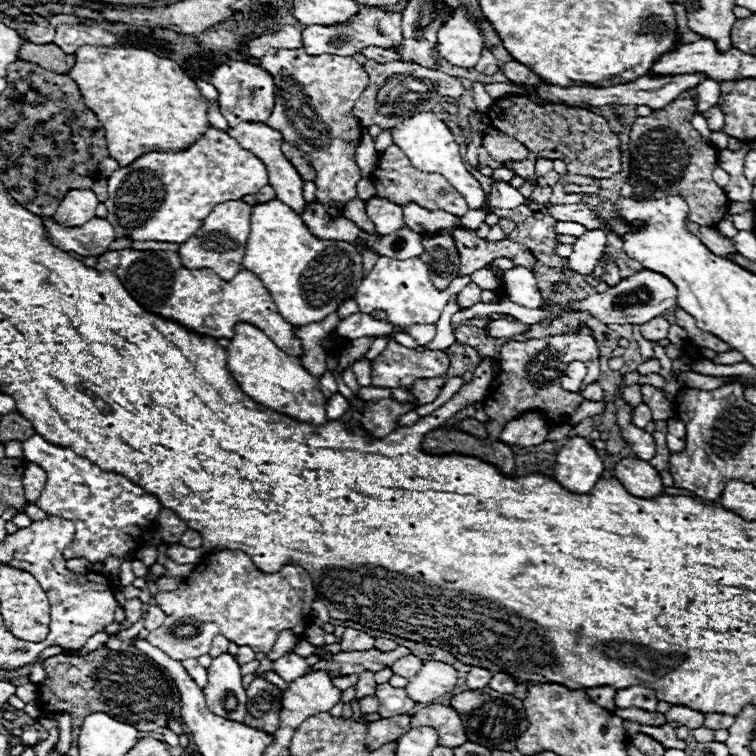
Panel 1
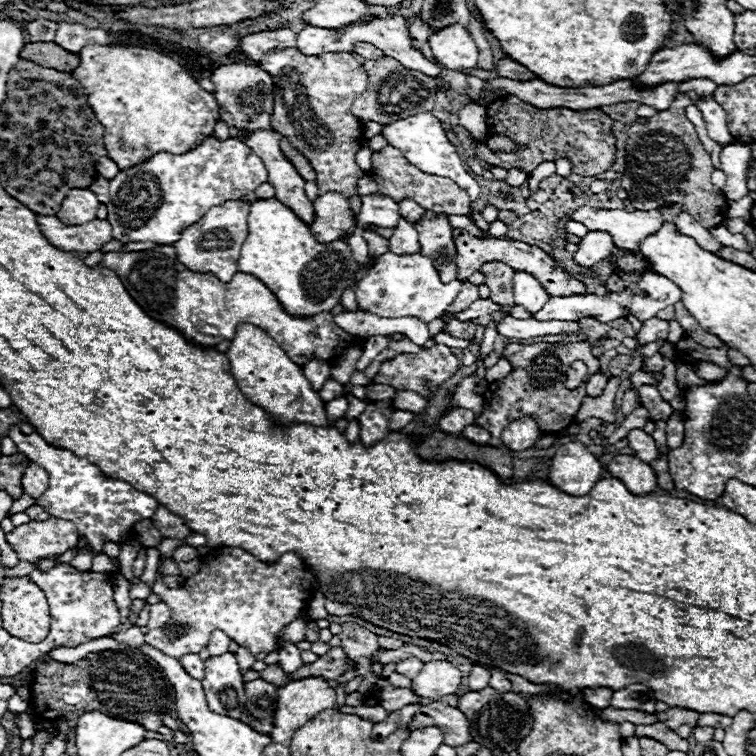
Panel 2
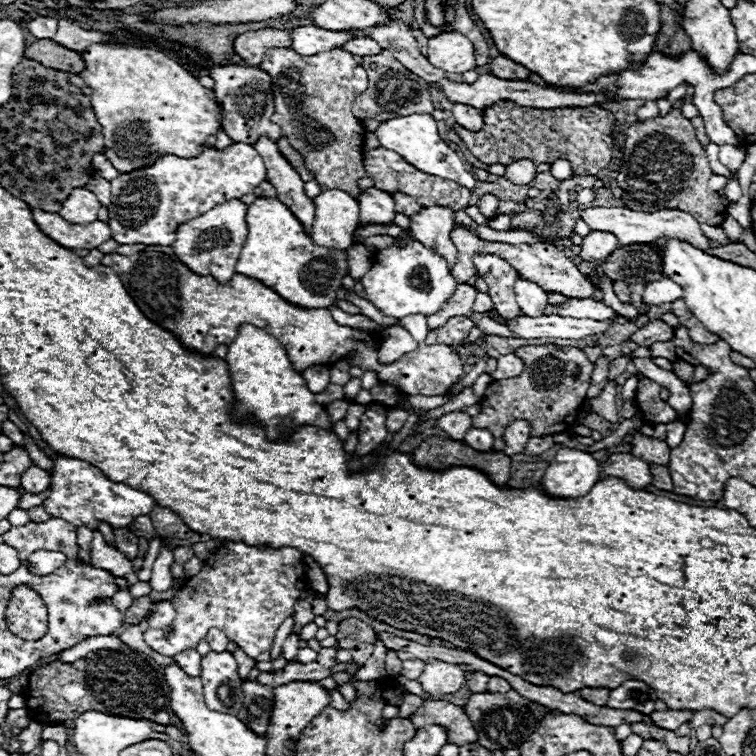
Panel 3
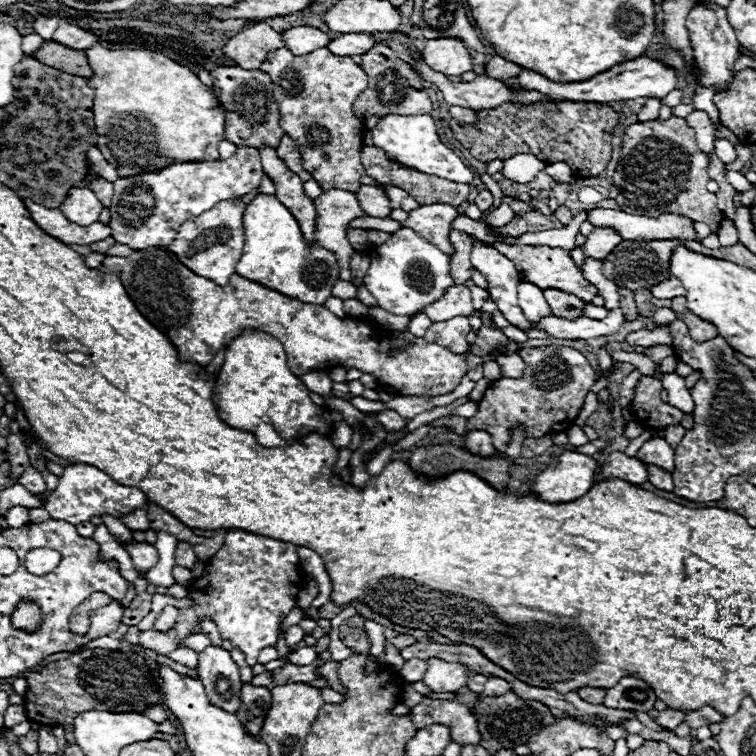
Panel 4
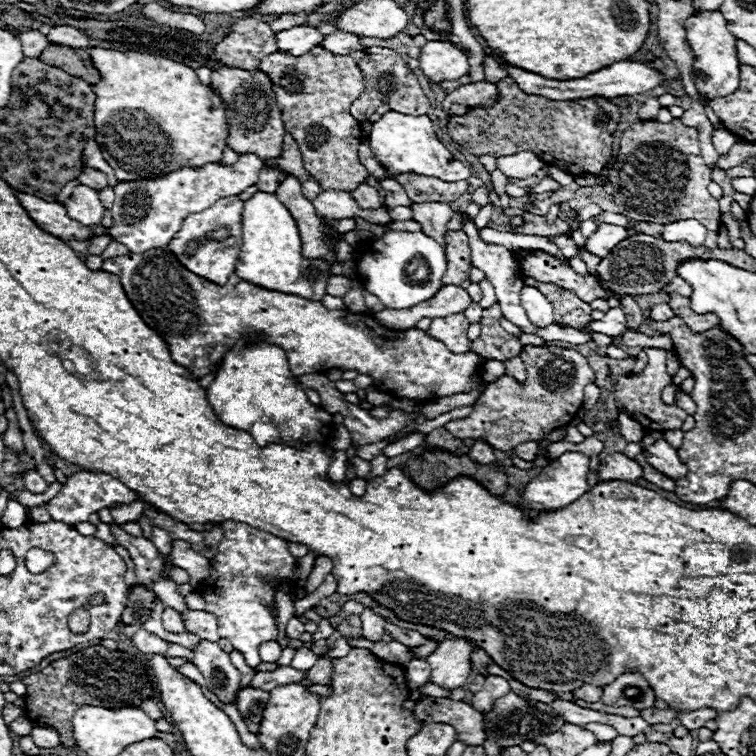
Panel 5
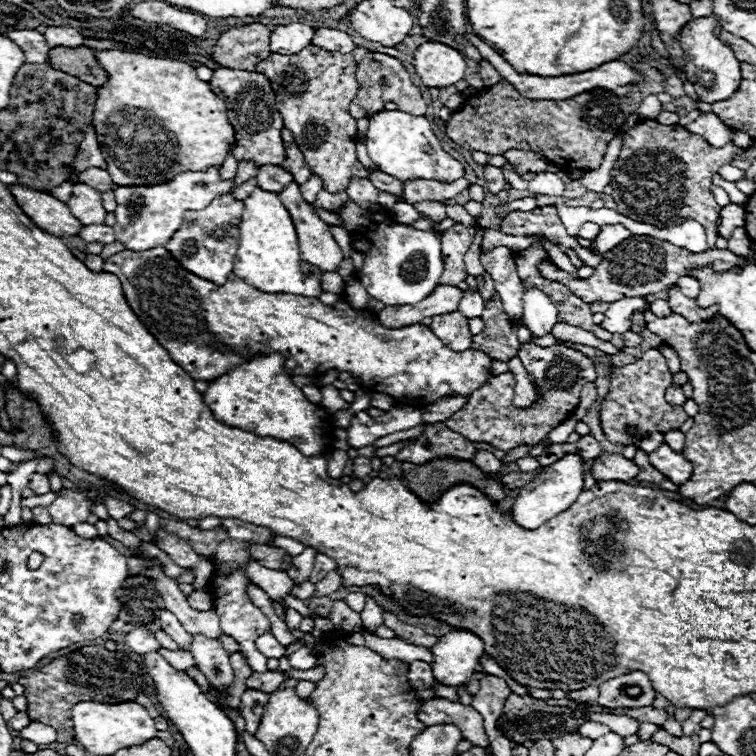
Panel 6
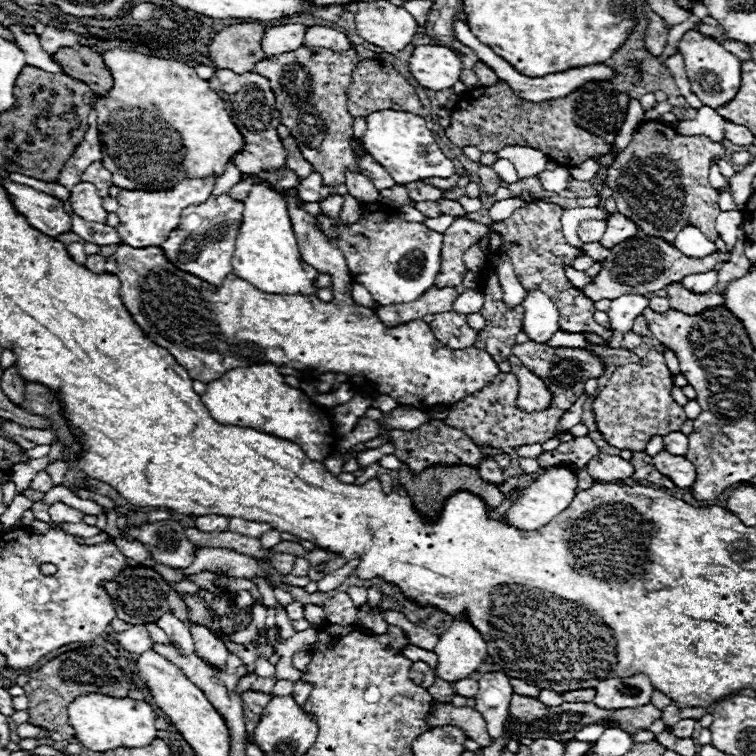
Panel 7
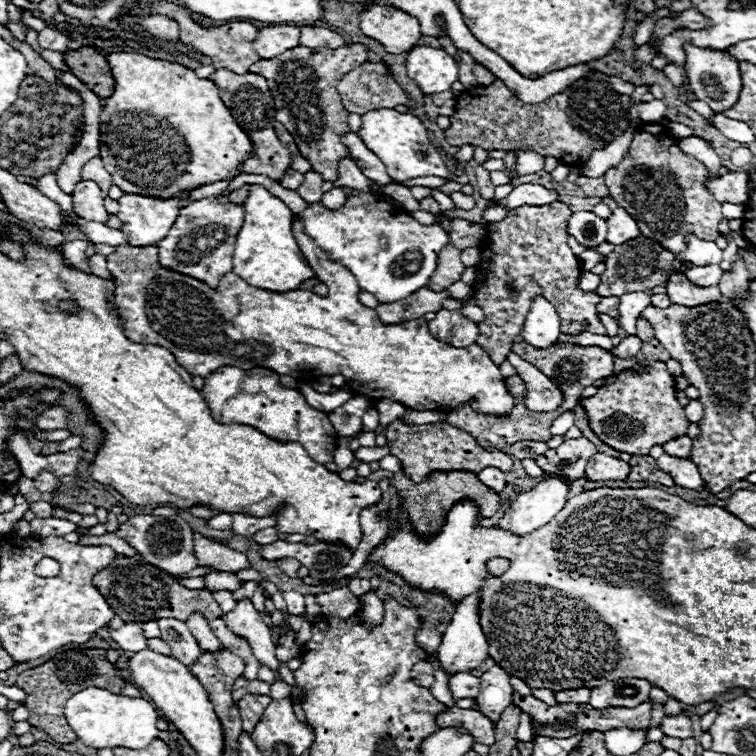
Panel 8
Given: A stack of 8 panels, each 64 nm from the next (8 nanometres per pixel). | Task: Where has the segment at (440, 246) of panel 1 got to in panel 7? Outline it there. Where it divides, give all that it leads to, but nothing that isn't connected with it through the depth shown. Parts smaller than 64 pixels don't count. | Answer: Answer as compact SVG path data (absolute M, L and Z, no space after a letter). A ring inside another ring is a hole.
M424 200L424 202L416 202L416 210L420 210L424 216L428 216L428 218L436 218L436 216L440 216L442 212L440 212L440 208L438 208L438 204L436 202L432 202L432 200Z

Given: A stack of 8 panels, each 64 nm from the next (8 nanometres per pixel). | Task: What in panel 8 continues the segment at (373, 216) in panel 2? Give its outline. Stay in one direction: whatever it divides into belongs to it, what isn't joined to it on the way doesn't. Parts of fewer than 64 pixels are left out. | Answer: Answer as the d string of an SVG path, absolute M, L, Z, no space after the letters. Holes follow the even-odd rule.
M342 160L338 172L340 172L340 178L336 180L336 186L346 186L346 188L352 188L352 190L358 190L358 192L374 194L370 180L360 172L360 168L356 166L354 160Z

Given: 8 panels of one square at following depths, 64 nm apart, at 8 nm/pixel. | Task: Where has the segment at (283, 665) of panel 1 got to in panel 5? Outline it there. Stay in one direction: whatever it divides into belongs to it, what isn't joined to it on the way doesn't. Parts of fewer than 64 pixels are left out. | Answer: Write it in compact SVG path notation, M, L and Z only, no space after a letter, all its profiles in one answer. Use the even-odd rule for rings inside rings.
M290 618L288 626L286 626L286 634L288 634L288 638L298 640L304 634L304 624L298 618Z

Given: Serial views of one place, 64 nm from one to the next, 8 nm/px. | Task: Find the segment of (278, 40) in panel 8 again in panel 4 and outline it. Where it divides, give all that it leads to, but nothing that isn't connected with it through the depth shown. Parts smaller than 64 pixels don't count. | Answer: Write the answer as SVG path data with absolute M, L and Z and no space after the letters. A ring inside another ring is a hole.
M296 26L296 28L290 28L284 32L286 48L296 56L310 54L318 48L326 48L332 38L336 38L336 36L328 36L314 26Z

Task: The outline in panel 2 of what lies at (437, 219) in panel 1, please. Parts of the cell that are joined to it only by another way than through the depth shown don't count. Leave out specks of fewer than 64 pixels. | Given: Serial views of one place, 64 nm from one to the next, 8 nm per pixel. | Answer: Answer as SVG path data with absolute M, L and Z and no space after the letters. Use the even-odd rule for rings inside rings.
M402 200L398 202L400 204L400 214L410 222L410 224L416 224L416 220L420 220L420 216L424 216L424 208L420 204L416 204L414 200ZM450 214L450 216L448 216L448 222L450 222L452 228L462 228L462 230L468 230L468 232L472 232L474 236L480 236L480 238L482 238L482 232L478 230L478 226L476 226L474 222L470 222L466 216Z

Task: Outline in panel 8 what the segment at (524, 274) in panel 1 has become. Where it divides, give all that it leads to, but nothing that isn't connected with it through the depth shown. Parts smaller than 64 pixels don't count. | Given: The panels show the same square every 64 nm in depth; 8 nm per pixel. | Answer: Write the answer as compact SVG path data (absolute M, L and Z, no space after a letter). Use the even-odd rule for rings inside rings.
M536 296L532 300L520 334L528 344L536 348L548 348L556 344L556 338L560 334L560 316L556 308L544 300L544 296Z

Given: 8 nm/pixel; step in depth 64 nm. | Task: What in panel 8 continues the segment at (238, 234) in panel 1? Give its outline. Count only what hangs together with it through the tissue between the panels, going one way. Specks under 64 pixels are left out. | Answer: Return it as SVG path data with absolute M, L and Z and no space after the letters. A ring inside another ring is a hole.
M212 196L188 204L186 208L180 210L180 216L172 226L172 230L168 232L168 236L158 244L160 264L174 272L202 280L210 288L216 288L220 278L232 272L232 254L234 254L236 234L242 228L242 220L244 220L242 204L232 204L226 196ZM200 234L208 234L204 238L206 248L202 248Z

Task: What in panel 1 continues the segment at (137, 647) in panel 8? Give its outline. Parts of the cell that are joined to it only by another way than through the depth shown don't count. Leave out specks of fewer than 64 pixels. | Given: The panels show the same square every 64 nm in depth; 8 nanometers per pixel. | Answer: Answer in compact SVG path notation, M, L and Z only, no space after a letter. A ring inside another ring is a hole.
M220 550L220 552L208 554L204 560L206 562L200 562L192 570L190 576L194 578L188 582L182 582L178 590L156 594L154 600L176 600L176 610L170 612L170 616L160 628L148 634L146 640L152 646L160 648L174 660L186 660L186 658L198 658L202 654L208 654L212 640L218 634L226 636L230 642L238 646L250 646L254 652L264 652L264 654L272 650L282 630L292 630L300 638L304 636L306 628L312 624L312 602L316 598L312 580L306 574L306 570L302 570L300 566L288 564L276 574L264 574L252 564L252 560L244 552L236 552L236 550Z

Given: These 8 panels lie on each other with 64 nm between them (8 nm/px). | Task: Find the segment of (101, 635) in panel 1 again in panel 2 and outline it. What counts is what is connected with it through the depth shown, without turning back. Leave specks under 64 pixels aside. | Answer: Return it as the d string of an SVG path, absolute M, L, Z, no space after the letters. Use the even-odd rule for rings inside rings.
M132 626L119 633L109 634L107 637L111 637L119 642L124 642L128 646L134 648L140 648L144 644L144 634L141 632L140 628L136 626Z

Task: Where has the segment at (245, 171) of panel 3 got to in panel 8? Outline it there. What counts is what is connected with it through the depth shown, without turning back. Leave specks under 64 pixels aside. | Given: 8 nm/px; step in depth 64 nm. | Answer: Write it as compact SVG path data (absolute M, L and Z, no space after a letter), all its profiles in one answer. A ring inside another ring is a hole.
M182 190L176 198L160 200L152 196L136 196L124 194L118 198L120 212L118 218L122 220L122 232L130 246L150 246L164 240L168 230L178 218L178 204L190 196L190 190Z

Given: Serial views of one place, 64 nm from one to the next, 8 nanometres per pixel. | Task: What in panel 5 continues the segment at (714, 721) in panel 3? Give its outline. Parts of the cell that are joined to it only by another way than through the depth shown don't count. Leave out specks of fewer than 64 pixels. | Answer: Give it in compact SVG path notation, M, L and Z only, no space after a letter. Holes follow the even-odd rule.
M700 708L700 710L694 710L694 712L682 714L680 722L682 722L688 730L698 730L698 728L704 726L704 722L714 720L716 716L718 716L716 710L712 710L712 708Z

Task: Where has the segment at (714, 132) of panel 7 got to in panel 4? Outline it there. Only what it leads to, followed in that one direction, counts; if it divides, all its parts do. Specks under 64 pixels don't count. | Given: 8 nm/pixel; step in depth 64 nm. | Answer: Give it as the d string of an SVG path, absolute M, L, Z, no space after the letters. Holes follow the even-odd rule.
M716 140L714 148L716 148L716 154L722 160L722 164L730 164L730 162L734 162L738 158L734 146L728 140Z

